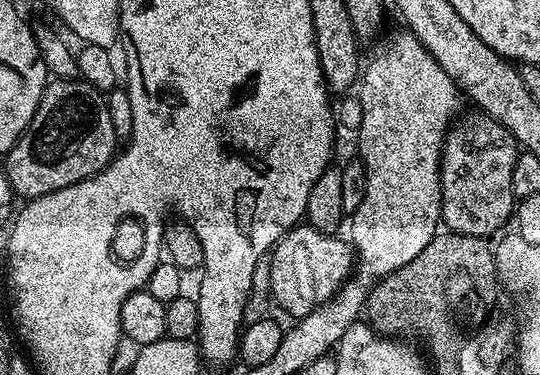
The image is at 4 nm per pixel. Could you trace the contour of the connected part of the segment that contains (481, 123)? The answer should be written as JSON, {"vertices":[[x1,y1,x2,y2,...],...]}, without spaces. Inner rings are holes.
{"vertices":[[473,111,470,117,464,117,446,133,445,143,441,147,441,219,444,228,450,233,489,239,493,237,492,233,499,232,508,221,510,224,515,213,511,171,515,171,519,146,517,140,486,113]]}

